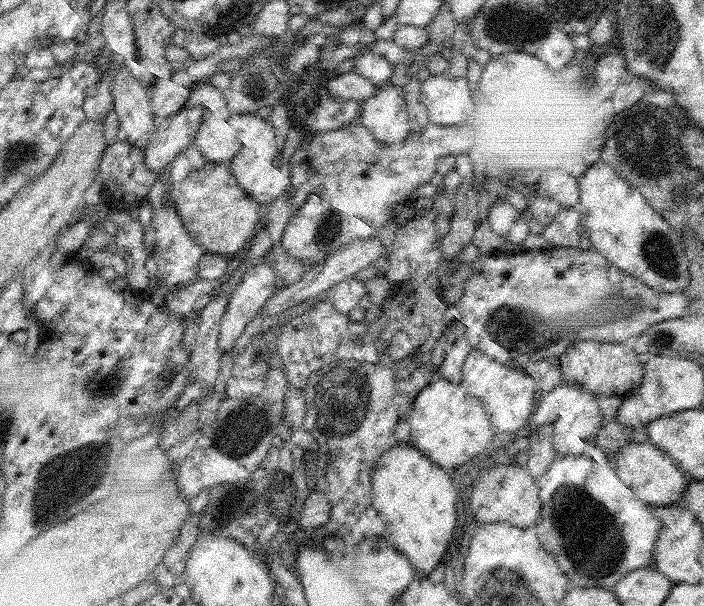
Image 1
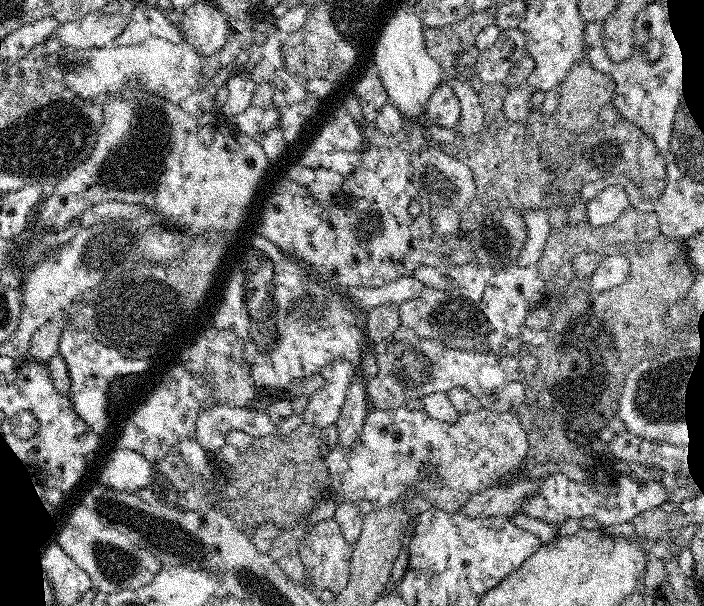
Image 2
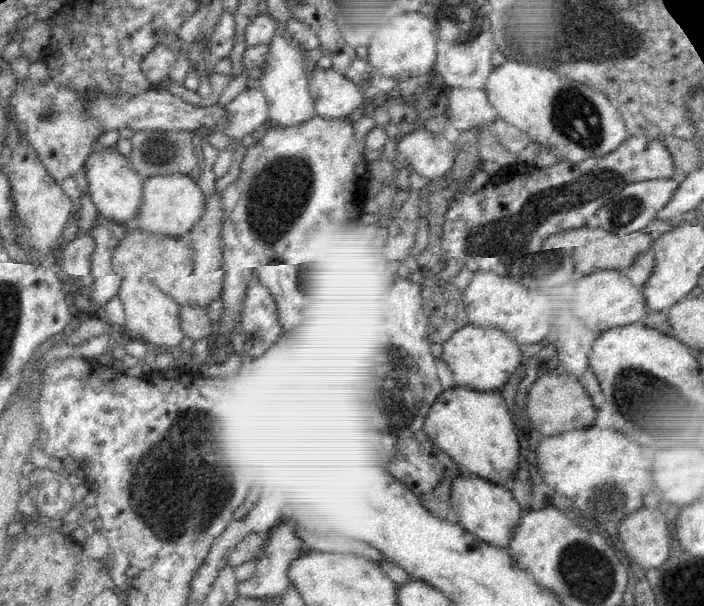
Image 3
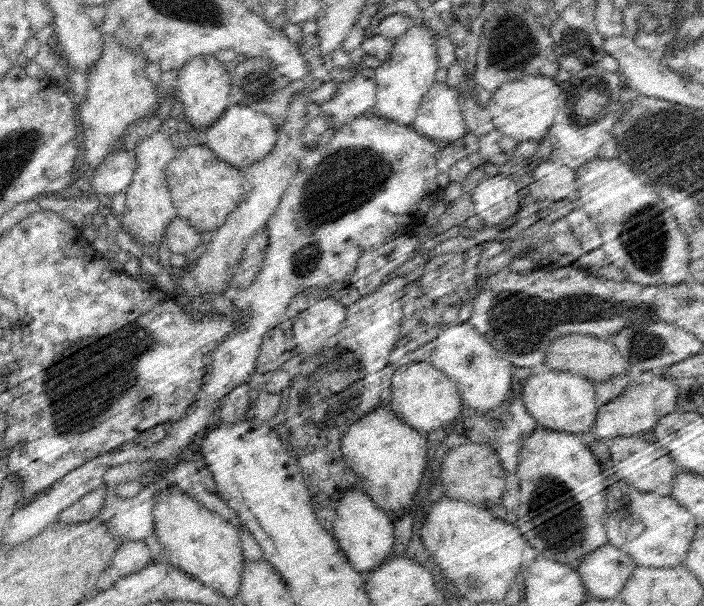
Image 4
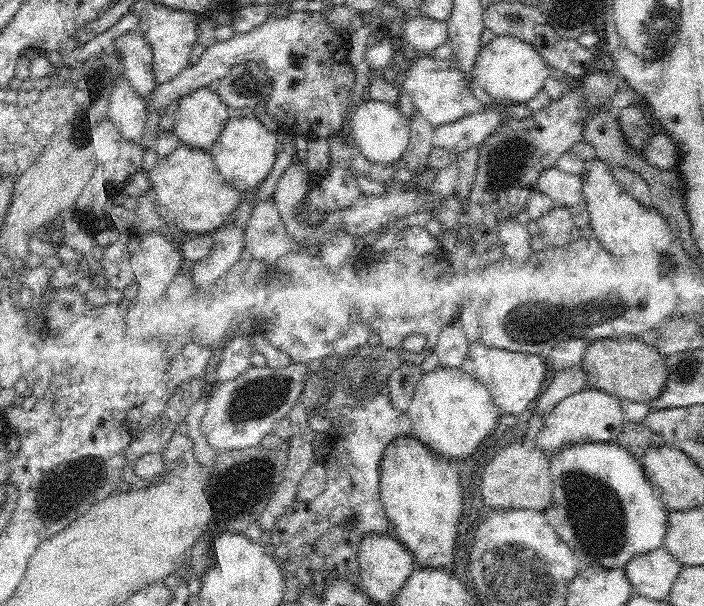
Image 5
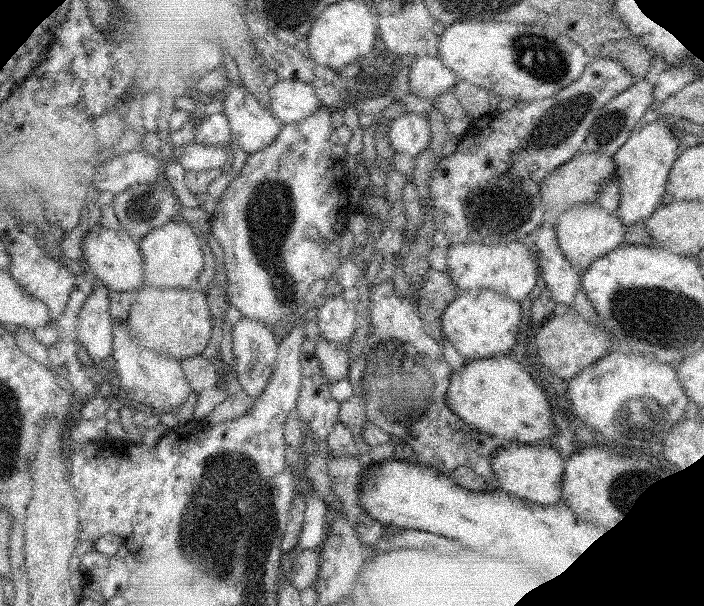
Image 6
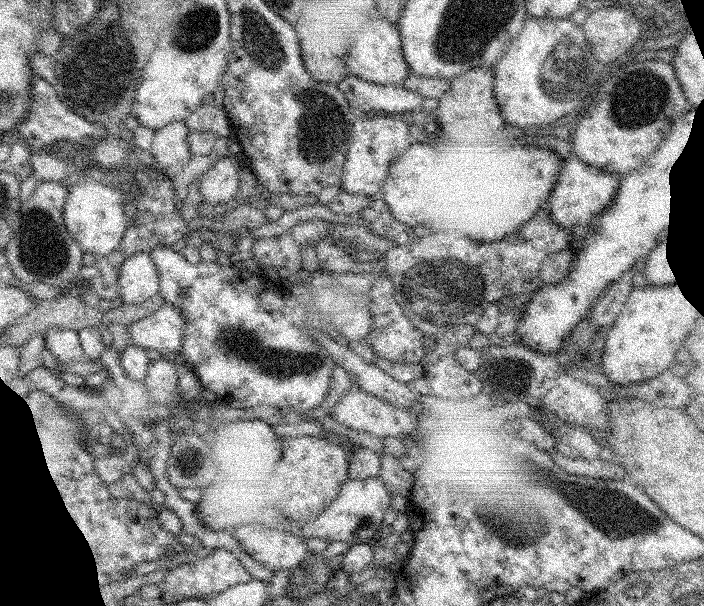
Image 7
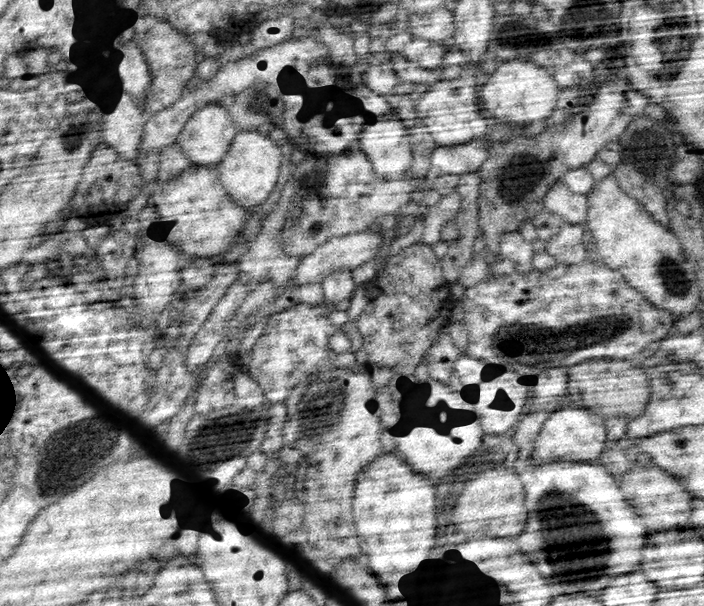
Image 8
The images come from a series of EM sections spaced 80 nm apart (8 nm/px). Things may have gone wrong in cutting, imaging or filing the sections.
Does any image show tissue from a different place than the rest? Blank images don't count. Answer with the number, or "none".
2

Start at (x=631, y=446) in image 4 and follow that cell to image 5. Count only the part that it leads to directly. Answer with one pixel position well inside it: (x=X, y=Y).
(x=680, y=484)

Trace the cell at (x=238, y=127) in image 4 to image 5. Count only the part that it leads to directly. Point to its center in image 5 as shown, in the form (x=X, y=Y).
(x=245, y=154)

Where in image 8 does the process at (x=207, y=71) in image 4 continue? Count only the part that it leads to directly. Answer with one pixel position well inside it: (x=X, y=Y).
(x=207, y=137)

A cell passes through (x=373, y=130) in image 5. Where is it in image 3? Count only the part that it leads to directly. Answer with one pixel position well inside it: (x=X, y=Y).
(x=285, y=80)

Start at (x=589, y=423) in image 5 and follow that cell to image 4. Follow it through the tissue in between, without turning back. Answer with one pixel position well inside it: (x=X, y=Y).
(x=560, y=401)

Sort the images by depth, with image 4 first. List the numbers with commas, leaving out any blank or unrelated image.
4, 3, 6, 7, 1, 8, 5

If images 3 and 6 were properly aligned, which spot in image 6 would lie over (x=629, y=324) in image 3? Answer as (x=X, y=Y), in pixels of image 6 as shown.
(x=608, y=250)

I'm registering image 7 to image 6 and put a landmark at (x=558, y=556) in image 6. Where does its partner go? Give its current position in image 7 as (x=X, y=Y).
(x=662, y=203)

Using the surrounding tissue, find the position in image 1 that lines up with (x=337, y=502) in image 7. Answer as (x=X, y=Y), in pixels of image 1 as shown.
(x=181, y=225)

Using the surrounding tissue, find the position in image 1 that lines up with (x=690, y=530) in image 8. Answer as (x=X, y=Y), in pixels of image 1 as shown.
(x=689, y=512)

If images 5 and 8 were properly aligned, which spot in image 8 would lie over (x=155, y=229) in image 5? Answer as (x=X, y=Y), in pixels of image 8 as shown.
(x=159, y=255)

